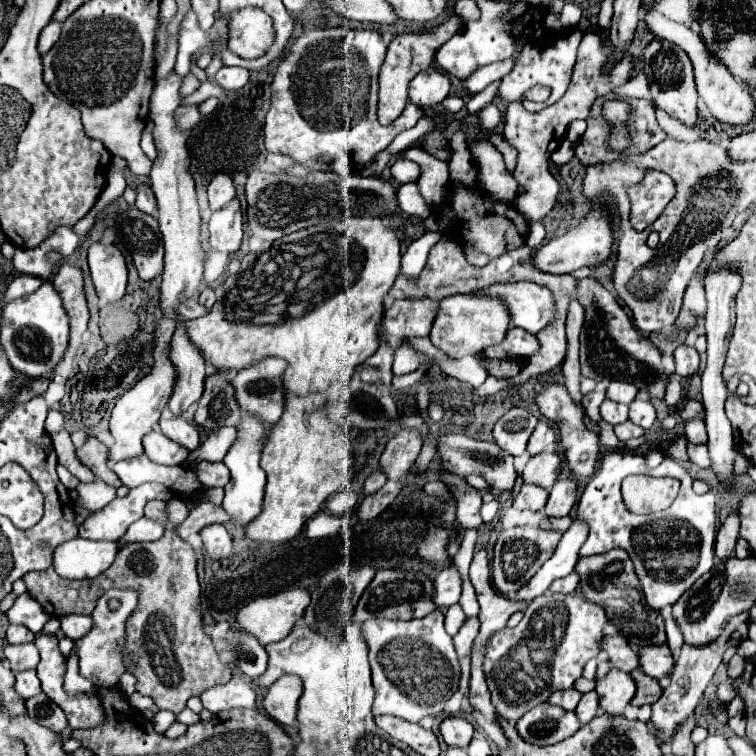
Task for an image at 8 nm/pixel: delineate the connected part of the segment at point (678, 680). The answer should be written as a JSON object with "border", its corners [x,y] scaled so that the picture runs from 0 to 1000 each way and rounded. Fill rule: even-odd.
{"border":[[[980,811],[980,813],[970,816],[970,821],[964,821],[956,840],[948,848],[943,848],[943,853],[933,853],[927,858],[917,858],[914,853],[903,853],[903,858],[898,861],[898,877],[893,877],[893,888],[888,893],[888,906],[877,914],[874,925],[861,933],[864,935],[861,954],[872,967],[877,967],[877,983],[882,978],[888,978],[888,972],[896,967],[901,954],[906,954],[919,940],[927,919],[933,917],[943,890],[948,888],[948,882],[956,872],[956,864],[962,861],[962,856],[978,853],[978,845],[983,840],[988,840],[988,829],[991,829],[991,811]]]}

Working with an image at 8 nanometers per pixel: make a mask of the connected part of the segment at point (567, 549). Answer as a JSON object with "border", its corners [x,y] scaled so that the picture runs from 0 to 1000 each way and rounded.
{"border":[[[761,681],[755,697],[745,705],[731,737],[718,745],[718,750],[708,758],[708,763],[694,776],[687,779],[681,792],[684,795],[705,795],[708,790],[718,787],[734,766],[753,761],[763,745],[766,726],[776,716],[776,708],[779,708],[779,694]]]}

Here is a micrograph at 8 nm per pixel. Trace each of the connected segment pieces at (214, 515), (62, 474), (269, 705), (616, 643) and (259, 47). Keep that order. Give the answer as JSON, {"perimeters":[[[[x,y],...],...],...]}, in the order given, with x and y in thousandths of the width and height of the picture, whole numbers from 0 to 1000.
{"perimeters":[[[[263,665],[250,679],[250,684],[234,697],[234,708],[245,716],[253,705],[263,705],[269,697],[274,697],[279,692],[303,694],[303,681],[292,671],[284,671],[284,668],[276,668],[276,665]]],[[[75,615],[75,628],[78,628],[81,639],[83,639],[91,649],[97,649],[97,647],[104,642],[104,634],[99,634],[83,615]]],[[[374,893],[366,898],[351,925],[348,935],[356,948],[361,948],[372,959],[390,959],[393,951],[393,930],[401,919],[401,901],[393,893]]],[[[798,840],[792,858],[803,864],[808,882],[821,885],[827,890],[835,890],[837,885],[843,885],[843,869],[837,869],[837,856],[827,848],[827,843]]],[[[319,12],[303,20],[303,62],[316,75],[335,78],[361,57],[361,28],[345,12]]]]}

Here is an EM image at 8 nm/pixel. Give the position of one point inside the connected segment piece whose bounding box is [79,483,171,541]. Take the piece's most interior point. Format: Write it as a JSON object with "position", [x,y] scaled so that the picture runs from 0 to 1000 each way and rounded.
{"position":[144,692]}

